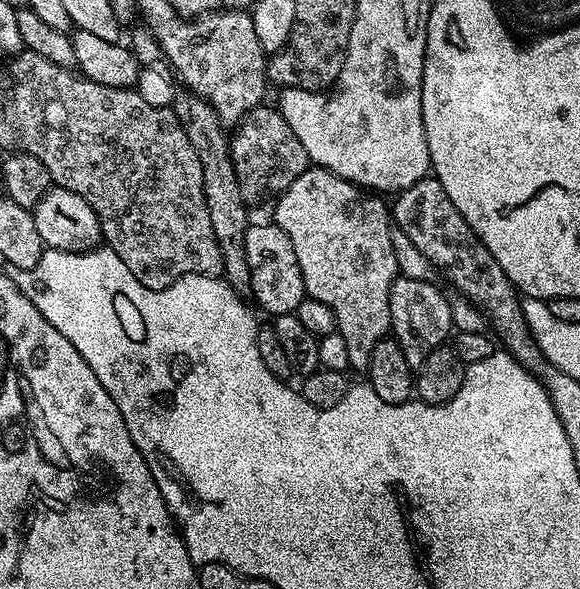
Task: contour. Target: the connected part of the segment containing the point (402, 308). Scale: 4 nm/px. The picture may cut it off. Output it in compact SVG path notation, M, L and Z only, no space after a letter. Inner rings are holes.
M398 275L391 286L389 295L391 336L403 346L403 355L407 358L407 366L411 366L414 370L420 366L423 358L427 358L427 354L431 354L431 350L442 347L454 331L453 305L450 297L445 297L432 284L433 282L429 278L420 280Z

